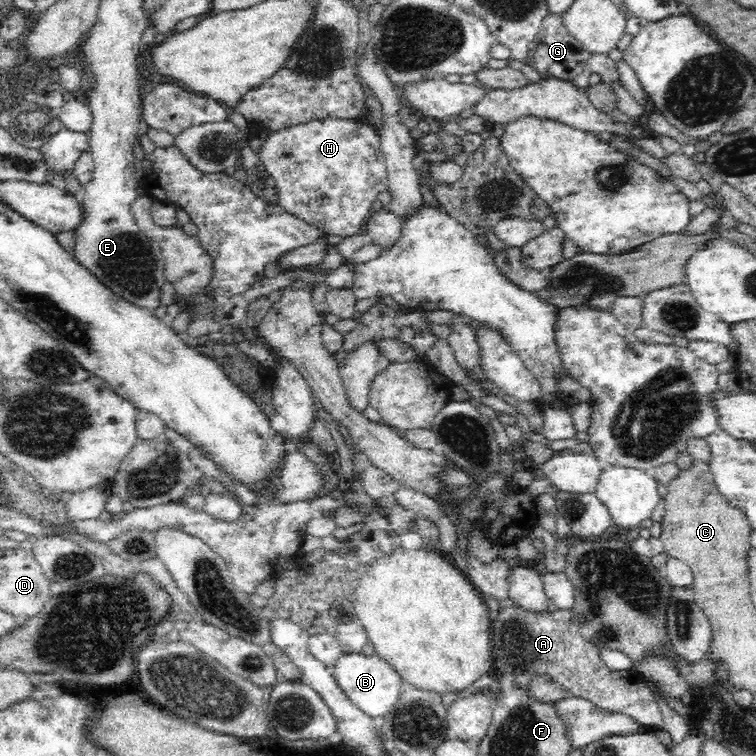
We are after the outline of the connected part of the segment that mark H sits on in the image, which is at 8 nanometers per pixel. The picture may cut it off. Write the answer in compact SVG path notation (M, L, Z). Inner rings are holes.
M354 118L311 120L306 124L285 128L283 131L273 131L256 153L268 174L275 180L279 205L286 212L316 225L326 236L337 235L345 238L356 235L378 194L386 190L387 168L385 156L381 151L379 131Z

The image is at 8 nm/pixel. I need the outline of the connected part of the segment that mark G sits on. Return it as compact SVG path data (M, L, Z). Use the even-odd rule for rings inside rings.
M552 13L543 20L531 55L540 75L572 81L588 69L591 54L568 32L563 16Z

